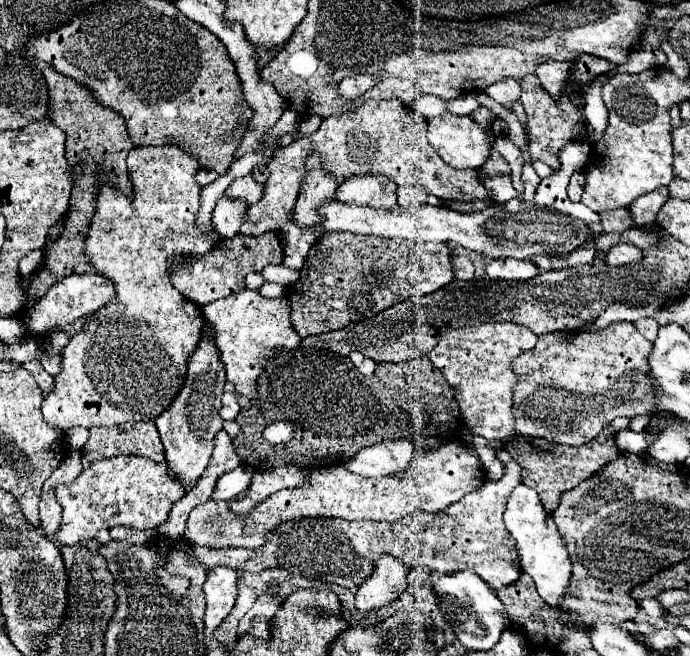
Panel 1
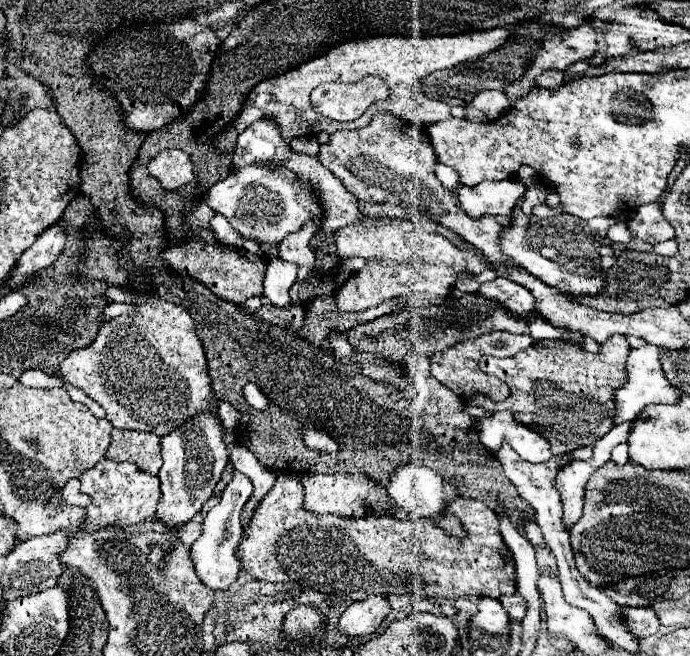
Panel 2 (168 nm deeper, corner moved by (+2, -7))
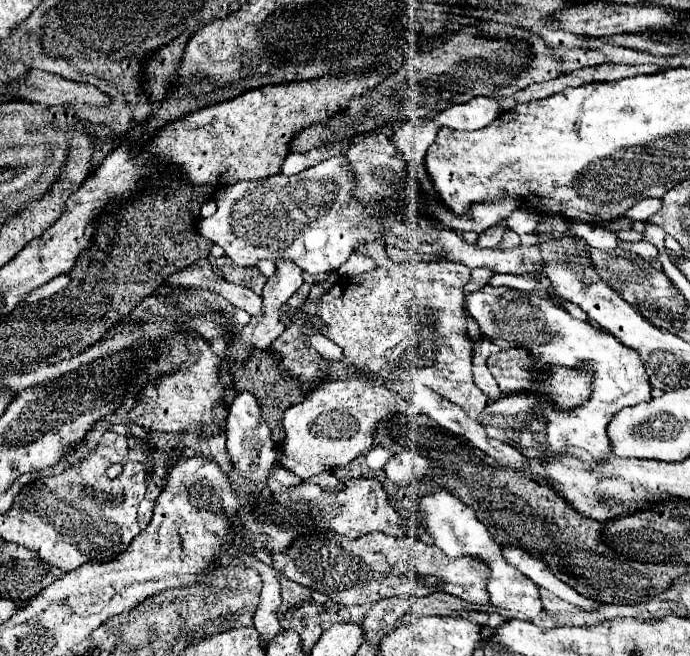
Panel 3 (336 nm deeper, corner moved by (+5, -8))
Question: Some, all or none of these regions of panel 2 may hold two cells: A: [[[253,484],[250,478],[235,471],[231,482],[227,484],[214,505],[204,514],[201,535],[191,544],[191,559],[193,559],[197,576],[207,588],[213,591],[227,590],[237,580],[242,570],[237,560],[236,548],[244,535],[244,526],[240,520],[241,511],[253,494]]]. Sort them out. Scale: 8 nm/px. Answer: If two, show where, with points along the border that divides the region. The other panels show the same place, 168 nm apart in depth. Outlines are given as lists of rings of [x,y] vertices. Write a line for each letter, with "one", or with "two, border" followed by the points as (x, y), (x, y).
A: one

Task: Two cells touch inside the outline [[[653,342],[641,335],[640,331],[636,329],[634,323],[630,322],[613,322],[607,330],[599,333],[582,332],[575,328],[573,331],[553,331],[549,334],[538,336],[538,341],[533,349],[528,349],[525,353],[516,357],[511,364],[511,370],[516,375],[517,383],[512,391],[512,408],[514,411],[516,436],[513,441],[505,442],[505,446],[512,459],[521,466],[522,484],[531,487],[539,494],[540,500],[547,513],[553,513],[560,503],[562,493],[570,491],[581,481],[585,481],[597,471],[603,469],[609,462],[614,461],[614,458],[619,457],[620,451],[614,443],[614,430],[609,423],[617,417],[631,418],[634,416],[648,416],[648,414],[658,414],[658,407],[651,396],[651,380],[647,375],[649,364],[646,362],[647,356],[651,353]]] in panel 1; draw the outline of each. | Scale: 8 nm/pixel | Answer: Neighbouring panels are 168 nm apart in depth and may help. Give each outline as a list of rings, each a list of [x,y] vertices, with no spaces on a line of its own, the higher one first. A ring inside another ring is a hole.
[[[613,322],[607,330],[599,333],[582,332],[575,328],[573,331],[553,331],[549,334],[538,336],[538,341],[533,349],[528,349],[525,353],[516,357],[511,364],[511,370],[516,375],[517,383],[512,391],[512,408],[514,411],[516,436],[542,438],[549,443],[566,445],[571,447],[580,447],[581,445],[592,441],[595,436],[601,433],[606,425],[617,417],[631,418],[634,416],[648,416],[648,414],[658,414],[658,407],[651,396],[651,380],[647,375],[649,364],[646,362],[647,356],[651,353],[653,342],[641,335],[636,329],[634,323],[630,322]]]
[[[606,425],[592,441],[580,447],[553,444],[542,438],[521,436],[515,436],[513,441],[505,442],[503,446],[512,459],[521,466],[522,484],[539,494],[541,503],[549,514],[557,509],[562,493],[570,491],[620,455],[614,443],[614,430],[610,425]]]

